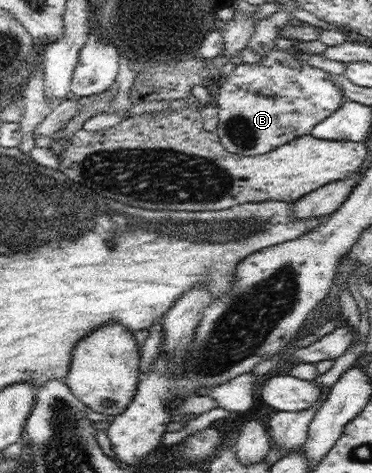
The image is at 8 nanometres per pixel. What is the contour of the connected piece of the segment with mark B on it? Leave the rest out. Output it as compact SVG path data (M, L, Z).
M290 39L292 47L278 50L276 46L266 55L264 62L245 63L237 65L228 76L220 78L219 88L214 103L219 113L219 124L216 134L224 148L239 156L262 155L311 133L317 123L332 115L345 100L341 89L329 78L329 73L301 61L301 55L306 54L298 48L302 41Z

